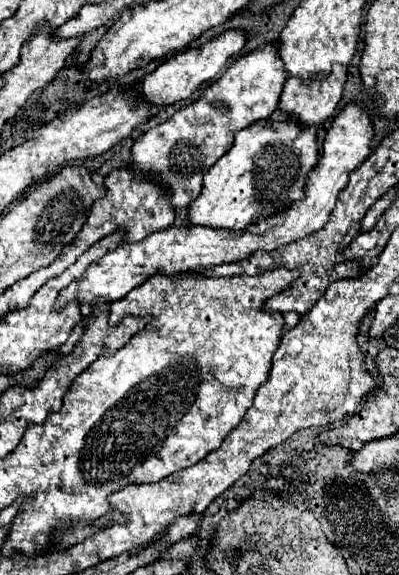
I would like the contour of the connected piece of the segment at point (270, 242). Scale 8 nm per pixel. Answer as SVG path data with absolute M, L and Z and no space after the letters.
M349 103L333 119L327 131L319 165L315 167L315 171L311 171L311 177L307 179L307 197L295 203L295 207L291 207L287 215L275 215L275 219L259 219L259 223L255 223L255 227L247 227L247 231L215 231L209 227L169 227L153 235L147 235L143 241L135 245L123 243L113 251L105 253L105 257L101 257L99 261L91 263L79 281L73 281L69 287L65 287L55 303L55 309L59 311L63 305L71 301L91 307L113 303L117 299L123 299L131 289L139 287L153 275L181 275L185 271L215 267L221 263L237 263L241 259L251 257L255 251L275 251L275 247L287 245L321 229L335 207L339 191L347 185L349 173L369 157L371 139L373 127L367 113L361 111L357 103Z

